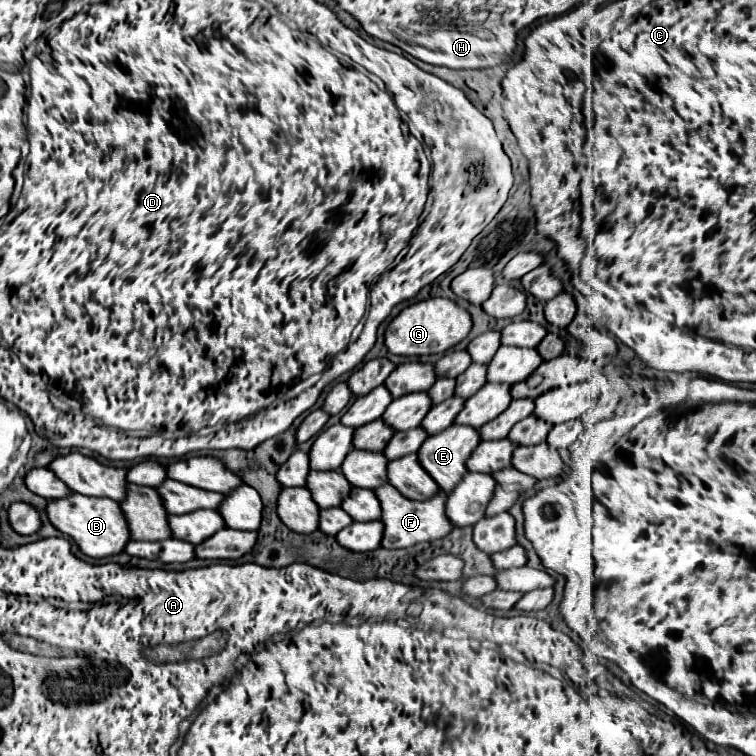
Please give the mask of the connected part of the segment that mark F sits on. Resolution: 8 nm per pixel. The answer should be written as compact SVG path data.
M385 484L381 488L377 488L377 498L381 502L383 508L383 516L381 522L385 524L385 534L383 534L383 548L409 548L421 542L433 542L439 538L445 538L451 532L451 524L445 516L445 494L439 492L437 498L425 500L425 502L417 502L417 500L409 500L403 494L399 494L391 484Z

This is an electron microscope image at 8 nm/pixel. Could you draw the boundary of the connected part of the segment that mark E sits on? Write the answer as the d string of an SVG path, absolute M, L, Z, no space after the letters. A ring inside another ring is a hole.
M449 426L445 428L443 432L439 434L433 434L429 436L429 440L425 440L421 444L421 448L417 450L417 456L419 456L419 464L427 470L427 474L441 486L441 490L445 490L445 494L449 494L459 482L461 482L461 476L467 474L467 458L469 454L473 452L473 448L479 444L479 432L475 428L469 428L469 426Z

